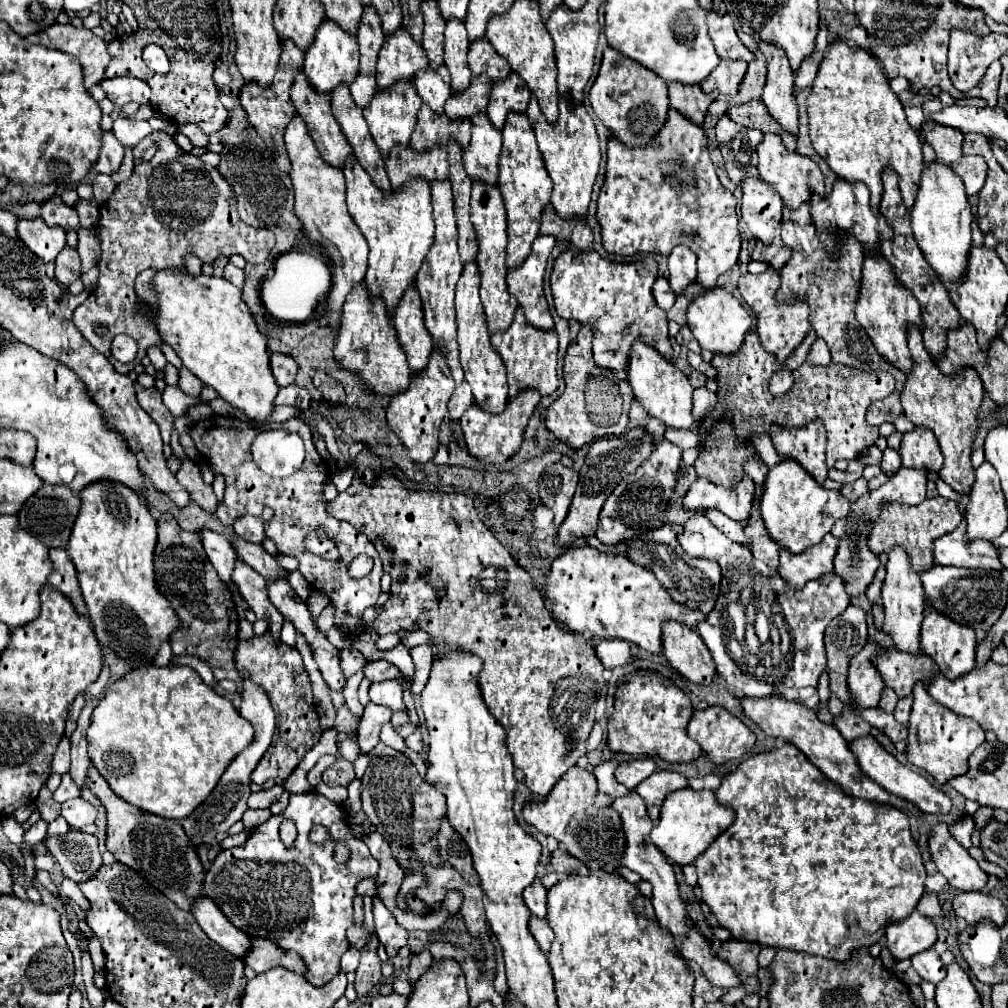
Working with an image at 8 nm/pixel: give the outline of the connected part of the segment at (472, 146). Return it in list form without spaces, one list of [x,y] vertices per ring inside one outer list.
[[[486,114],[472,116],[472,140],[464,148],[464,168],[472,182],[498,184],[498,158],[502,148],[502,132],[492,128]]]

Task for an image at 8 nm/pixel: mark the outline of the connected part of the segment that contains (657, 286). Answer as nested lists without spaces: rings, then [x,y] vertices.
[[[662,276],[654,282],[652,294],[654,294],[656,304],[658,304],[662,310],[666,310],[666,312],[672,308],[674,300],[676,300],[676,296],[672,294],[672,290],[670,290],[670,286],[668,286],[668,280],[666,280],[666,278],[662,278]]]

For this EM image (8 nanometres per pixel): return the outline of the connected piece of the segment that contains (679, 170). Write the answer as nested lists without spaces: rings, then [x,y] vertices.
[[[670,110],[664,128],[658,132],[656,142],[648,148],[628,148],[620,140],[608,140],[606,180],[598,198],[598,224],[602,228],[602,244],[608,254],[618,256],[646,256],[660,254],[670,256],[670,250],[678,244],[686,244],[698,256],[698,284],[702,288],[714,288],[720,274],[732,270],[738,264],[740,232],[736,198],[720,184],[716,168],[706,148],[704,130],[680,112]]]

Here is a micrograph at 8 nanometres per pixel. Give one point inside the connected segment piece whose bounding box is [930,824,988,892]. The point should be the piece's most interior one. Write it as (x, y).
(961, 870)

